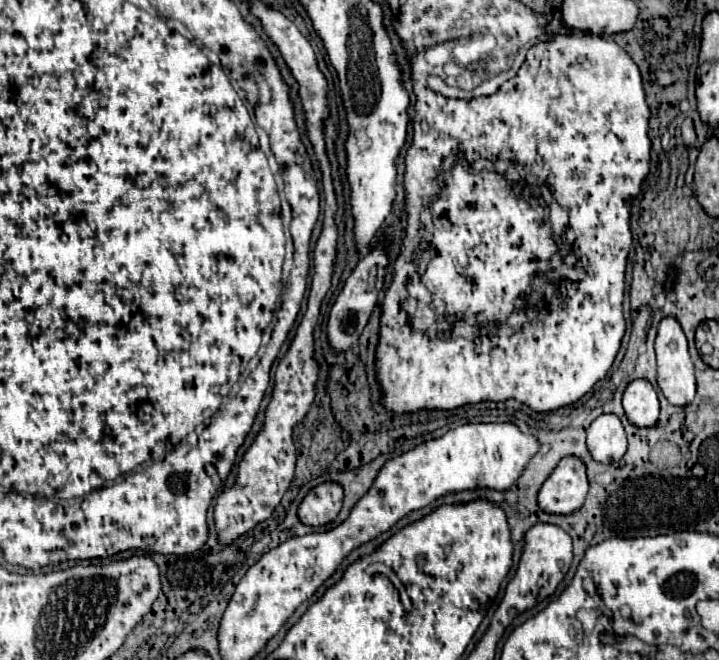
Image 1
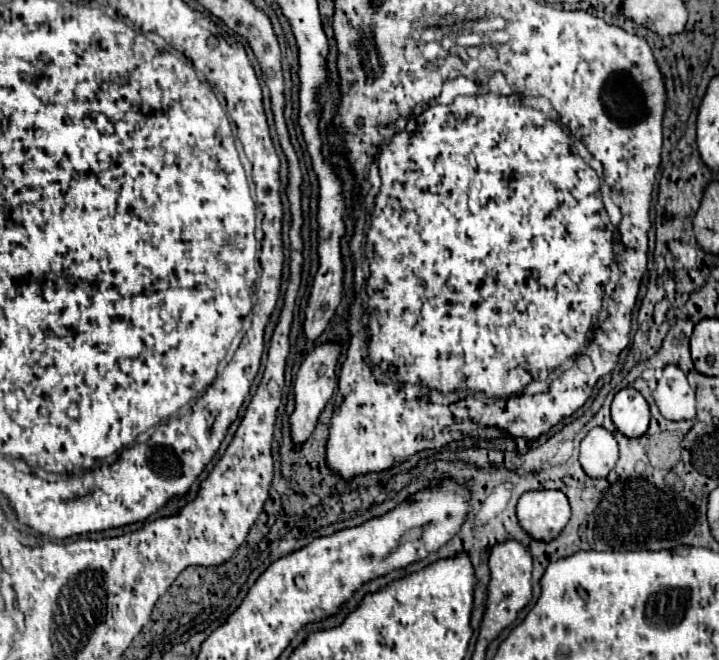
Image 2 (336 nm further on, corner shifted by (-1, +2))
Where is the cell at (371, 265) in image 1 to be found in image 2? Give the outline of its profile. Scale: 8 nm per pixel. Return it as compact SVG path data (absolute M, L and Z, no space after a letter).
M322 344L318 348L314 348L306 360L300 364L300 370L296 374L296 382L294 382L294 400L296 400L296 408L290 414L290 436L292 442L296 446L296 450L312 436L316 424L318 424L318 416L324 410L326 402L330 400L334 386L336 386L336 362L338 362L338 354L340 348L336 344Z

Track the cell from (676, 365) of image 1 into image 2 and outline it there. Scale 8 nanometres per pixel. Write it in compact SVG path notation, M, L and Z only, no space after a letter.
M670 364L664 368L662 378L654 390L656 406L660 408L662 416L674 422L692 420L696 416L696 398L692 388L688 386L686 374Z

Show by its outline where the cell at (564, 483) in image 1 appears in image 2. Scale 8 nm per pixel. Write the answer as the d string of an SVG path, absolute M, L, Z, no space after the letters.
M536 490L520 496L516 514L526 534L550 542L568 524L570 504L560 490Z

